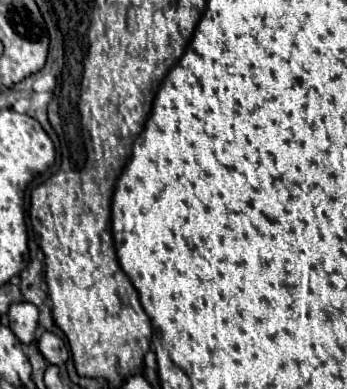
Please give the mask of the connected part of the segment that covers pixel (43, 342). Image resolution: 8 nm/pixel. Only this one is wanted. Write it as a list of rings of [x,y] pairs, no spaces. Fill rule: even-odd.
[[[44,331],[38,339],[38,349],[42,357],[52,365],[64,365],[68,361],[68,349],[62,339],[50,331]]]

